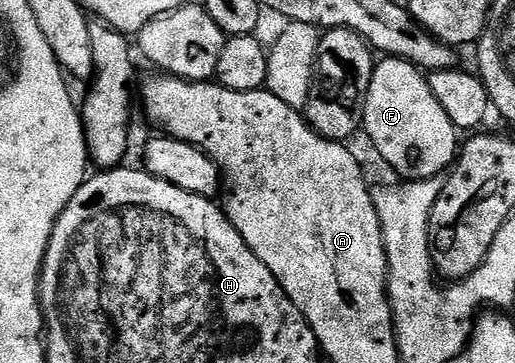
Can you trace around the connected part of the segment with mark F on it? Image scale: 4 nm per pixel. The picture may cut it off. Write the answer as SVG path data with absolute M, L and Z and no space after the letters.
M390 56L384 57L381 61L376 63L374 76L371 78L370 88L367 90L365 97L366 106L363 109L363 130L368 134L374 148L378 154L403 178L404 181L428 181L431 177L439 174L442 175L455 161L459 151L459 131L449 120L449 116L445 113L445 108L438 103L437 98L433 96L432 90L429 88L426 75L419 70L418 67L412 65L411 62L405 61L403 58L392 58Z

